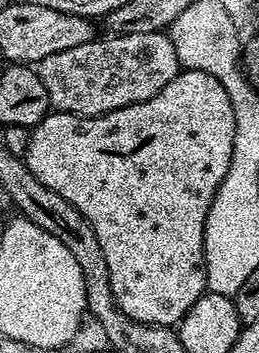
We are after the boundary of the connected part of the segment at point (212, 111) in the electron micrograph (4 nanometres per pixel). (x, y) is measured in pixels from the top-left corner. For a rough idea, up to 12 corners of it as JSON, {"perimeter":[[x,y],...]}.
{"perimeter":[[212,74],[51,111],[25,164],[88,220],[121,311],[174,326],[236,118]]}

